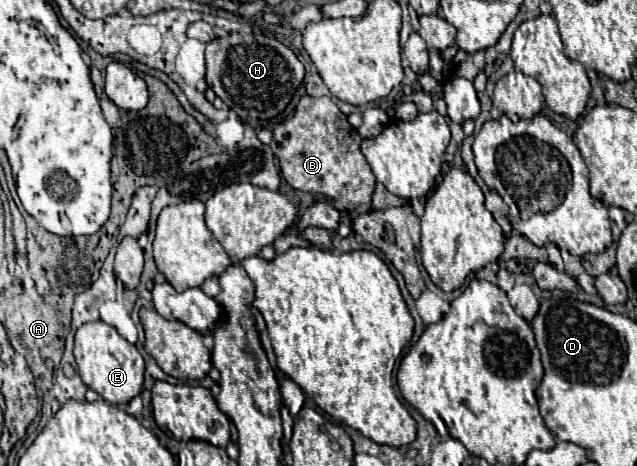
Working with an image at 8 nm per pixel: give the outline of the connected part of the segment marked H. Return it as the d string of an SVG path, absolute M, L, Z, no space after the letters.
M259 31L257 33L229 33L223 39L215 39L215 41L207 43L205 59L207 59L207 83L209 83L209 87L217 93L217 97L223 99L223 103L231 111L235 111L245 121L249 121L249 119L265 121L265 119L279 115L287 107L287 103L291 101L295 89L301 85L303 75L305 75L301 61L295 57L295 53L289 47L285 47L275 37L267 37Z

